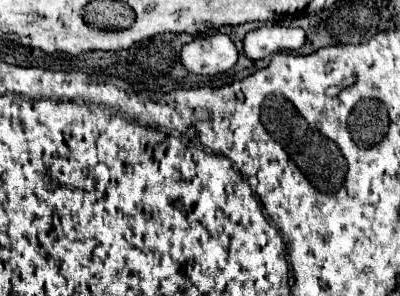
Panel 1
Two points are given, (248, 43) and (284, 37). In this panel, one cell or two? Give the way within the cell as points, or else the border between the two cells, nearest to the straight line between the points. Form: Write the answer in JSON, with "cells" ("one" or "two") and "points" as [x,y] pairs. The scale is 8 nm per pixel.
{"cells":"one","points":[[266,40]]}

